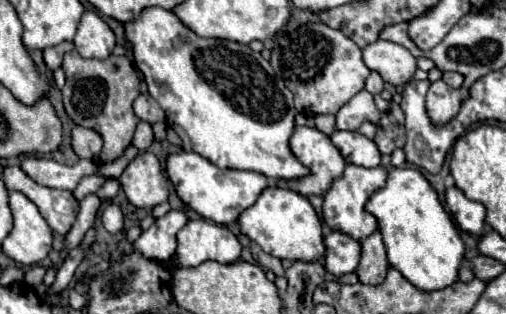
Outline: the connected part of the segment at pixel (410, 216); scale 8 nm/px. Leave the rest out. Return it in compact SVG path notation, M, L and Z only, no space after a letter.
M387 168L387 182L371 194L365 210L377 218L387 260L419 290L441 290L457 282L465 246L455 224L443 210L437 192L415 168Z

